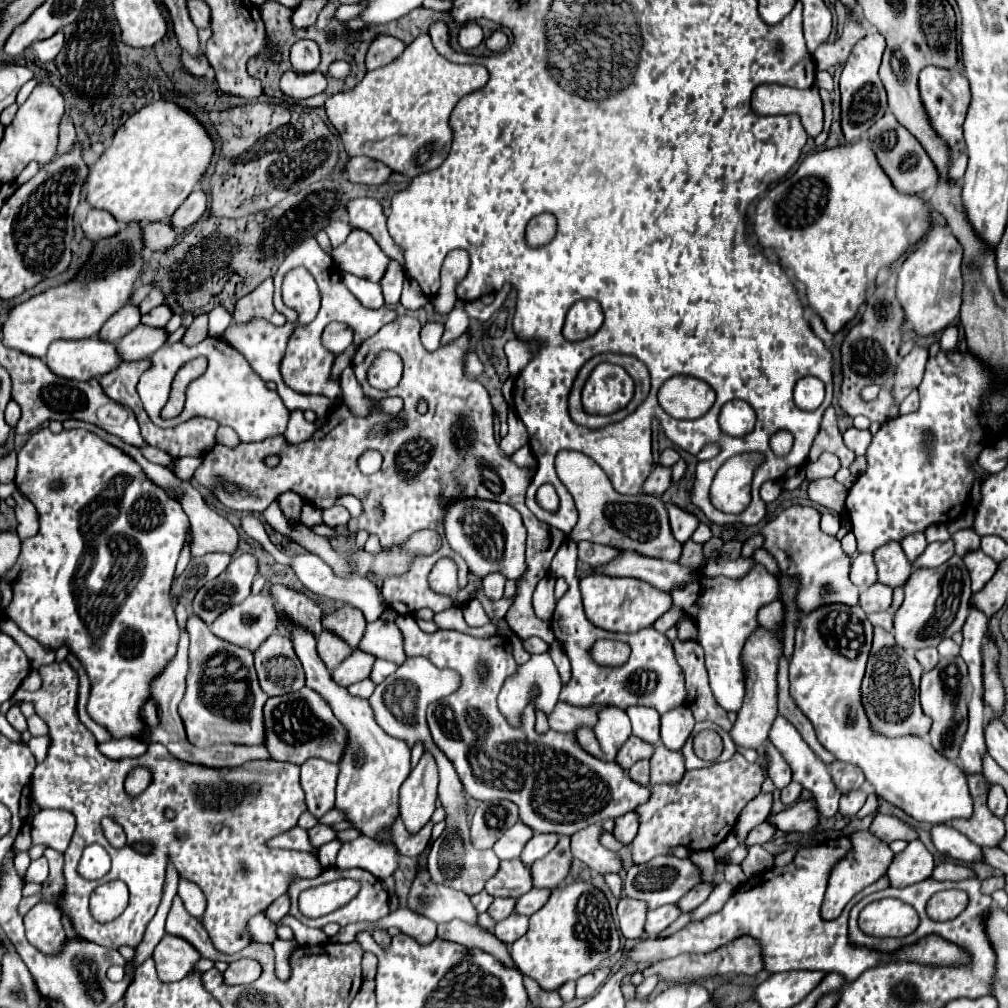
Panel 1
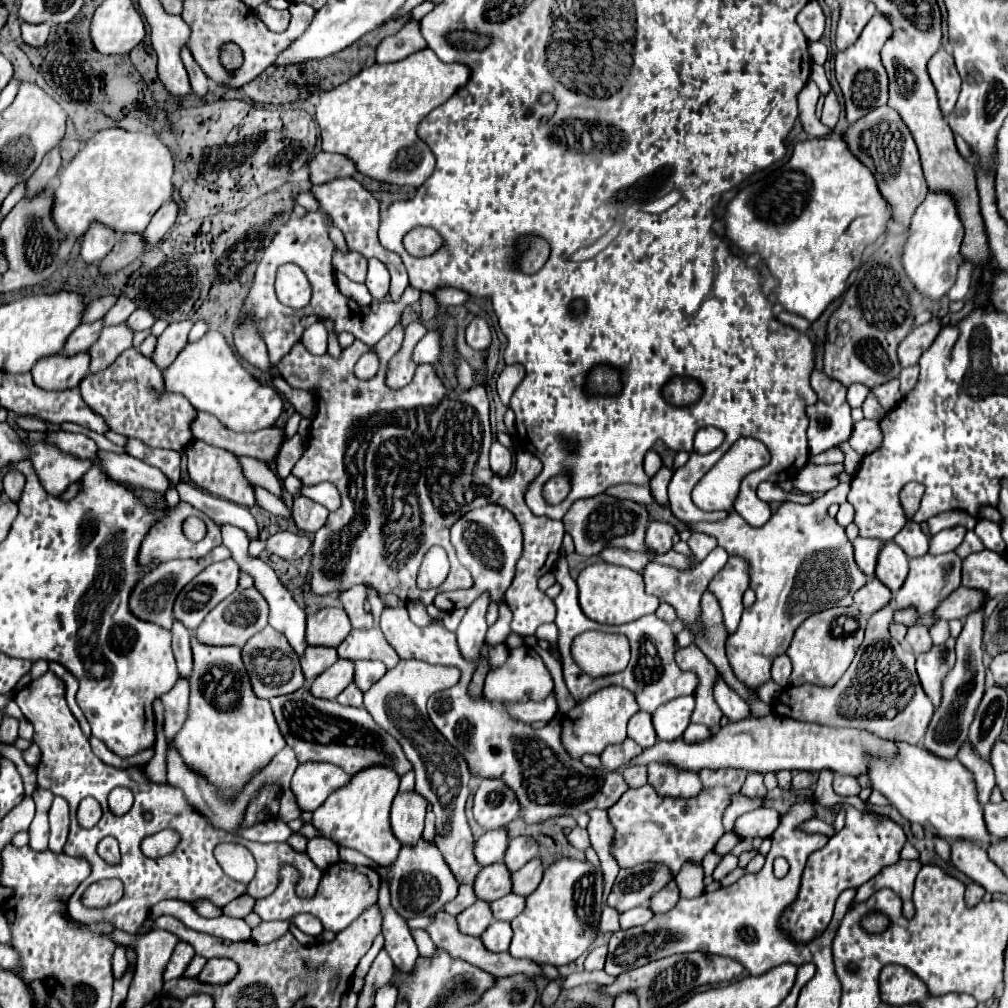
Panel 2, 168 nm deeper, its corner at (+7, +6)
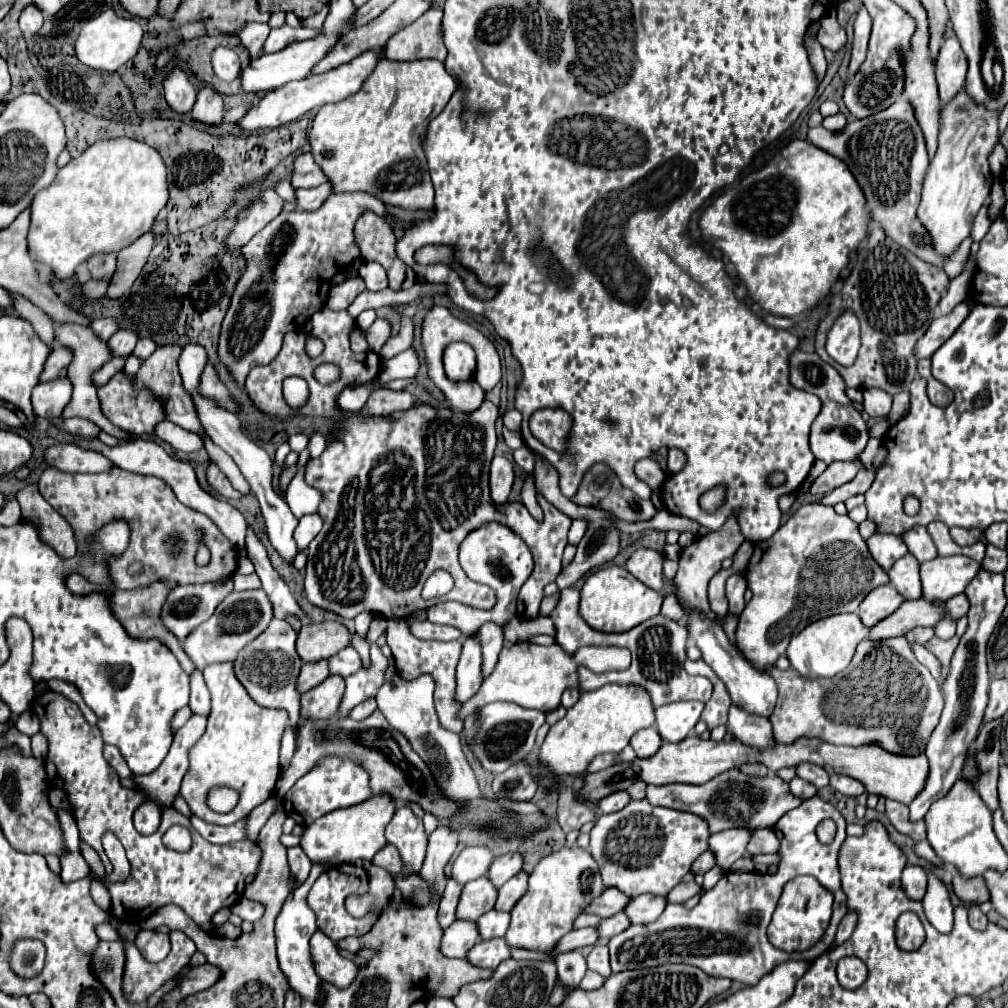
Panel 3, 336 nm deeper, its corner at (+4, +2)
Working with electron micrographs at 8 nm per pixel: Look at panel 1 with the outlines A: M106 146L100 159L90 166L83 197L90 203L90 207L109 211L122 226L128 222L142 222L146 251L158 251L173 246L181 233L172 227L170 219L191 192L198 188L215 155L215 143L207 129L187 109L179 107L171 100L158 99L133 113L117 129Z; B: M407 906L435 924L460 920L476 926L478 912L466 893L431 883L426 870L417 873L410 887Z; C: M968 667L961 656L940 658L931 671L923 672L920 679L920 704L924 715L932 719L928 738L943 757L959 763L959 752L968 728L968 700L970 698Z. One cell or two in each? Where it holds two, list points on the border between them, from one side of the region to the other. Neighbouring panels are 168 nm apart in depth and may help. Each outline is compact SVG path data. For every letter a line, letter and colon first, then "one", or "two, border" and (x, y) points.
A: two, border (169, 220), (144, 220), (142, 222)
B: one
C: one

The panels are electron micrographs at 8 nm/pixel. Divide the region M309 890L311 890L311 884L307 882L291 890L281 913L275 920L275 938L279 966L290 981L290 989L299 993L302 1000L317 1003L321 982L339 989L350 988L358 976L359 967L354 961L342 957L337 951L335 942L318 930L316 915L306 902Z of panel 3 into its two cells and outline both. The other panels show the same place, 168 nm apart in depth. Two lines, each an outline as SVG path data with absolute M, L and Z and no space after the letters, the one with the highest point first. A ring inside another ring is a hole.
M304 882L299 888L291 890L289 897L275 920L275 938L279 966L290 981L290 989L299 993L299 997L310 1003L317 1003L318 992L321 991L321 980L316 976L312 957L310 957L310 939L317 932L317 918L313 910L307 906L306 898L311 890L311 884Z
M317 930L310 939L310 957L316 976L324 984L347 989L354 984L359 967L354 961L342 957L332 939Z

